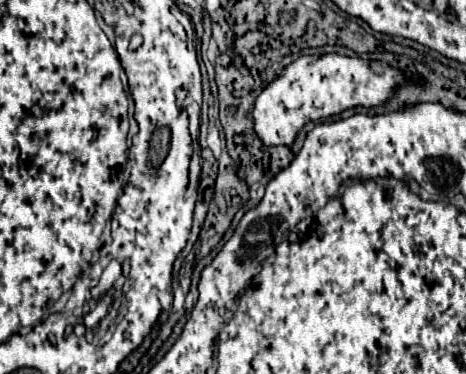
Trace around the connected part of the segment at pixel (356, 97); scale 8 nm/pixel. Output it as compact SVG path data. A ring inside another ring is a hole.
M339 54L301 56L257 96L253 108L255 132L267 146L289 146L307 122L329 118L353 106L379 106L397 84L403 84L403 74L383 62Z

